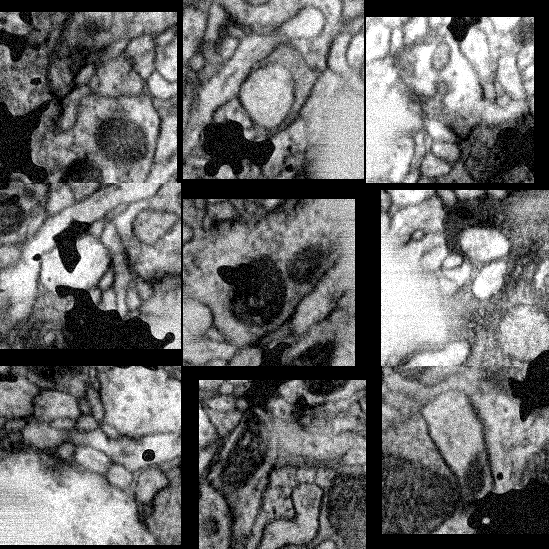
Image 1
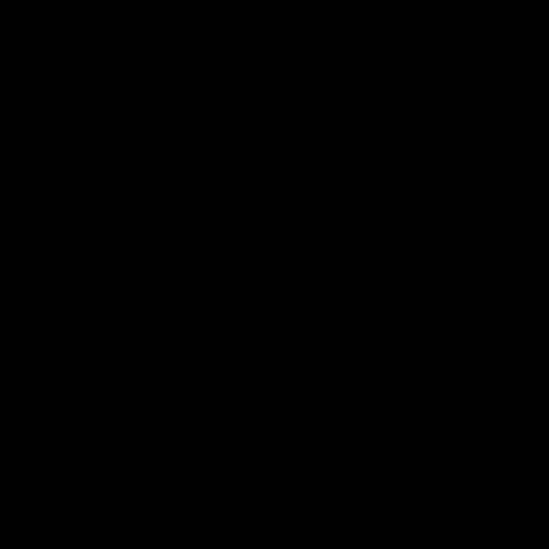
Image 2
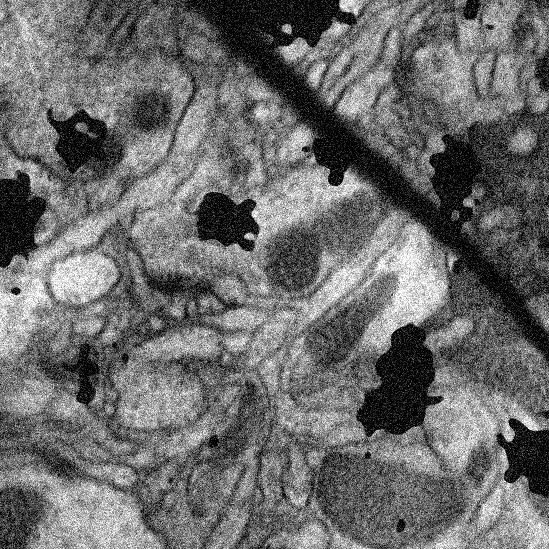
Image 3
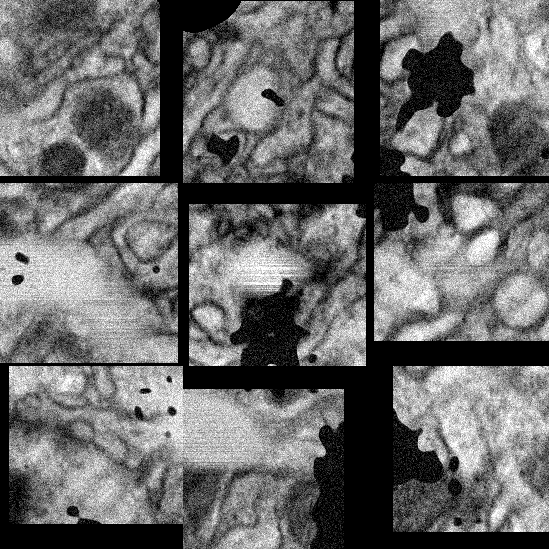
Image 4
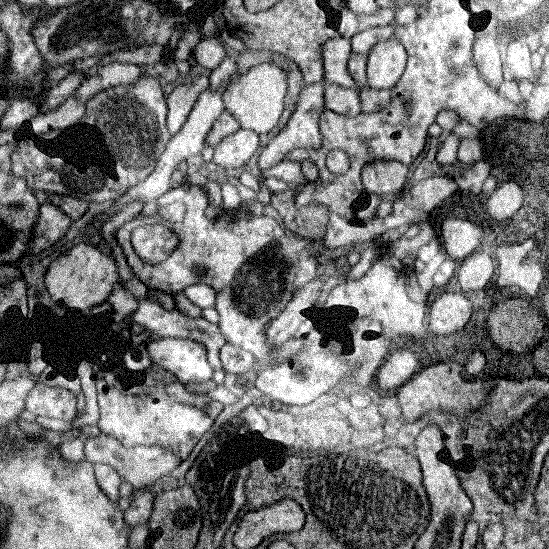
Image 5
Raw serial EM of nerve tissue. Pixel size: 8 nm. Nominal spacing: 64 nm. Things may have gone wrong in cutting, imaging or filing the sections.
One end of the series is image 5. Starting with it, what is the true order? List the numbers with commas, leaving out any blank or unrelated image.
5, 4, 1, 3

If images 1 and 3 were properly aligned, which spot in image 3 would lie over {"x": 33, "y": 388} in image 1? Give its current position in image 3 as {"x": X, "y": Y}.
{"x": 42, "y": 388}

